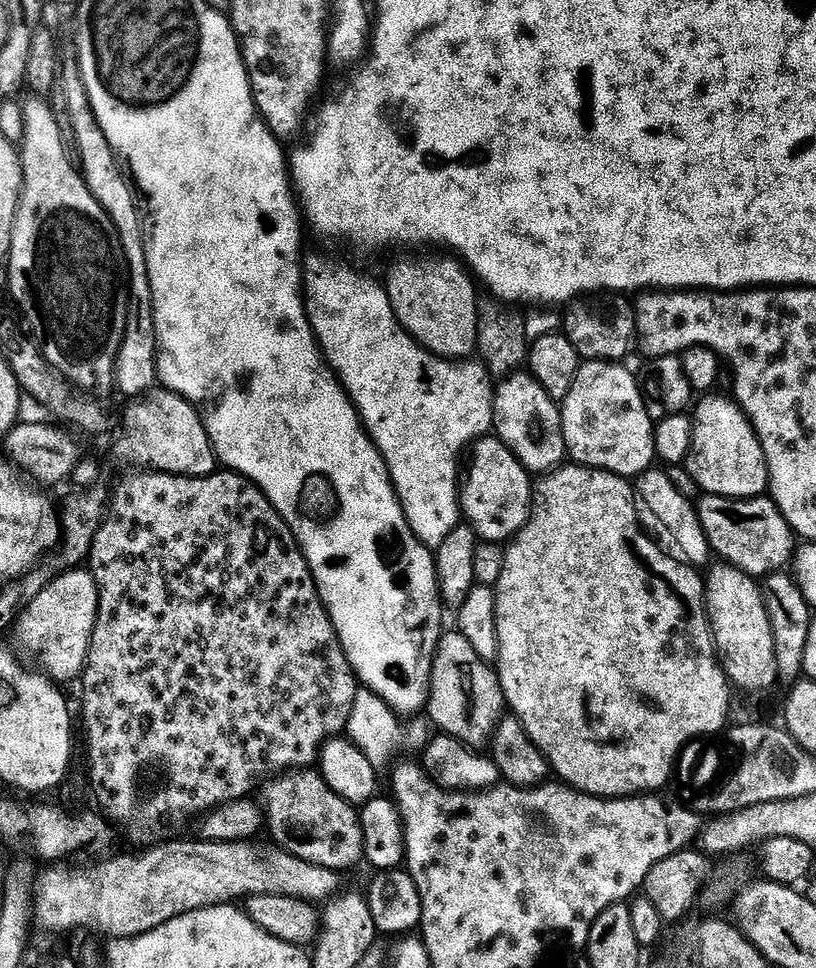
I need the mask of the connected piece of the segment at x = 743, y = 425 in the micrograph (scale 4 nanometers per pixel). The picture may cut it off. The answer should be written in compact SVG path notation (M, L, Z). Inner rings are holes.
M705 395L700 405L697 403L696 416L692 420L692 450L686 461L686 468L692 471L701 493L709 496L728 496L731 500L751 500L760 498L769 491L768 459L760 445L760 438L752 429L752 423L735 399L724 396Z

